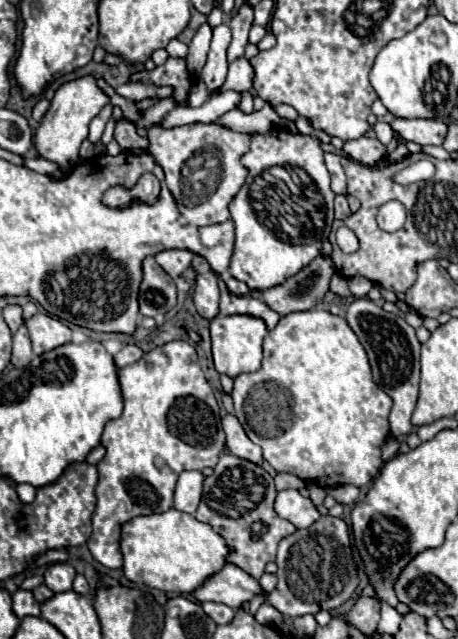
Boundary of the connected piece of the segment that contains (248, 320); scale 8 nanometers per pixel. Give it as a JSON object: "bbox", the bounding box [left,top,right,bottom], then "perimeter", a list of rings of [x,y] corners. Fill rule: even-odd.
{"bbox":[210,315,268,377],"perimeter":[[[228,315],[228,317],[214,317],[210,321],[212,333],[212,355],[218,373],[226,373],[236,377],[240,373],[252,373],[260,369],[262,363],[262,339],[266,337],[268,329],[260,317],[250,315]]]}

